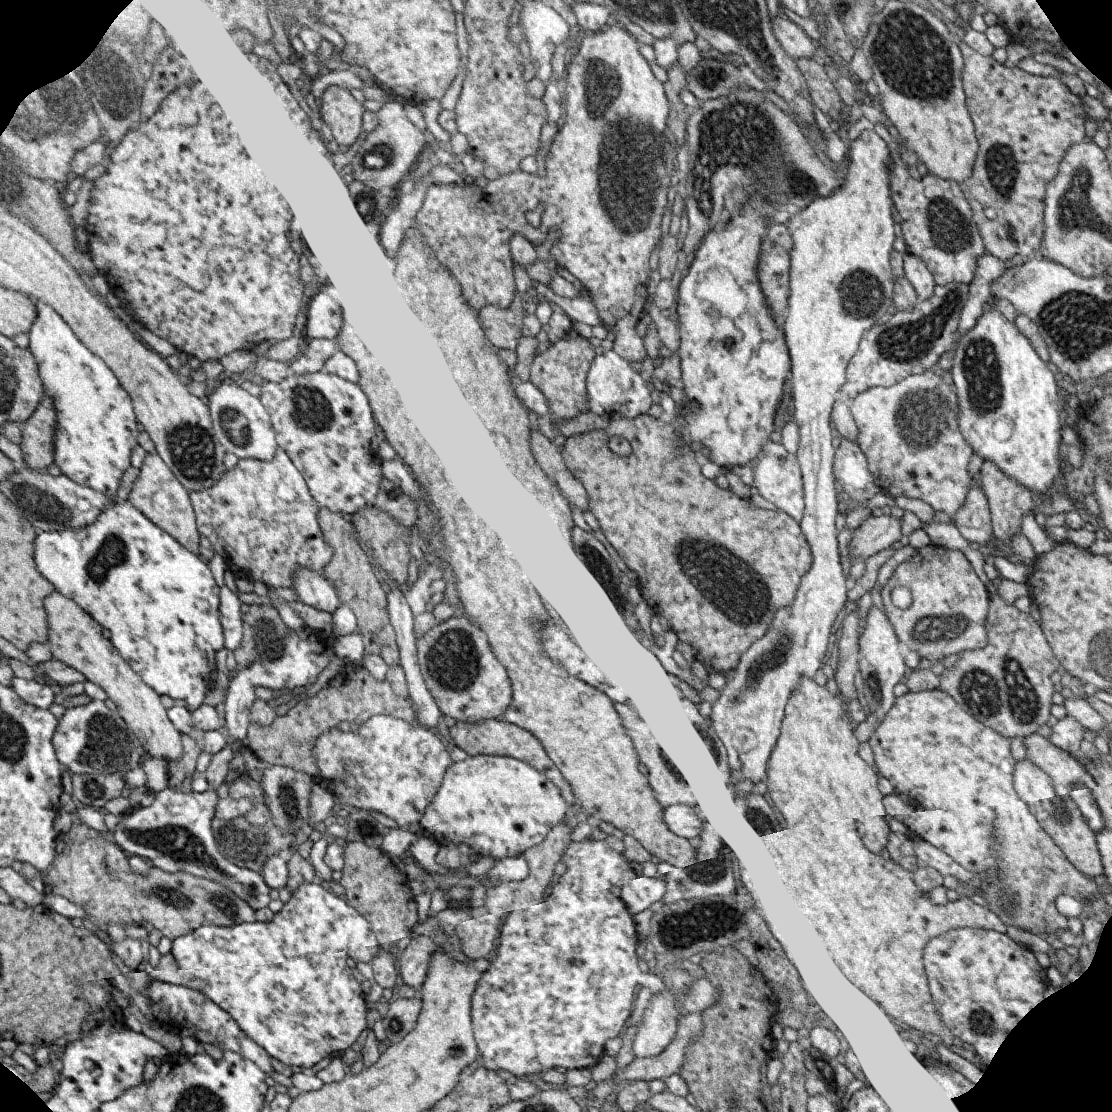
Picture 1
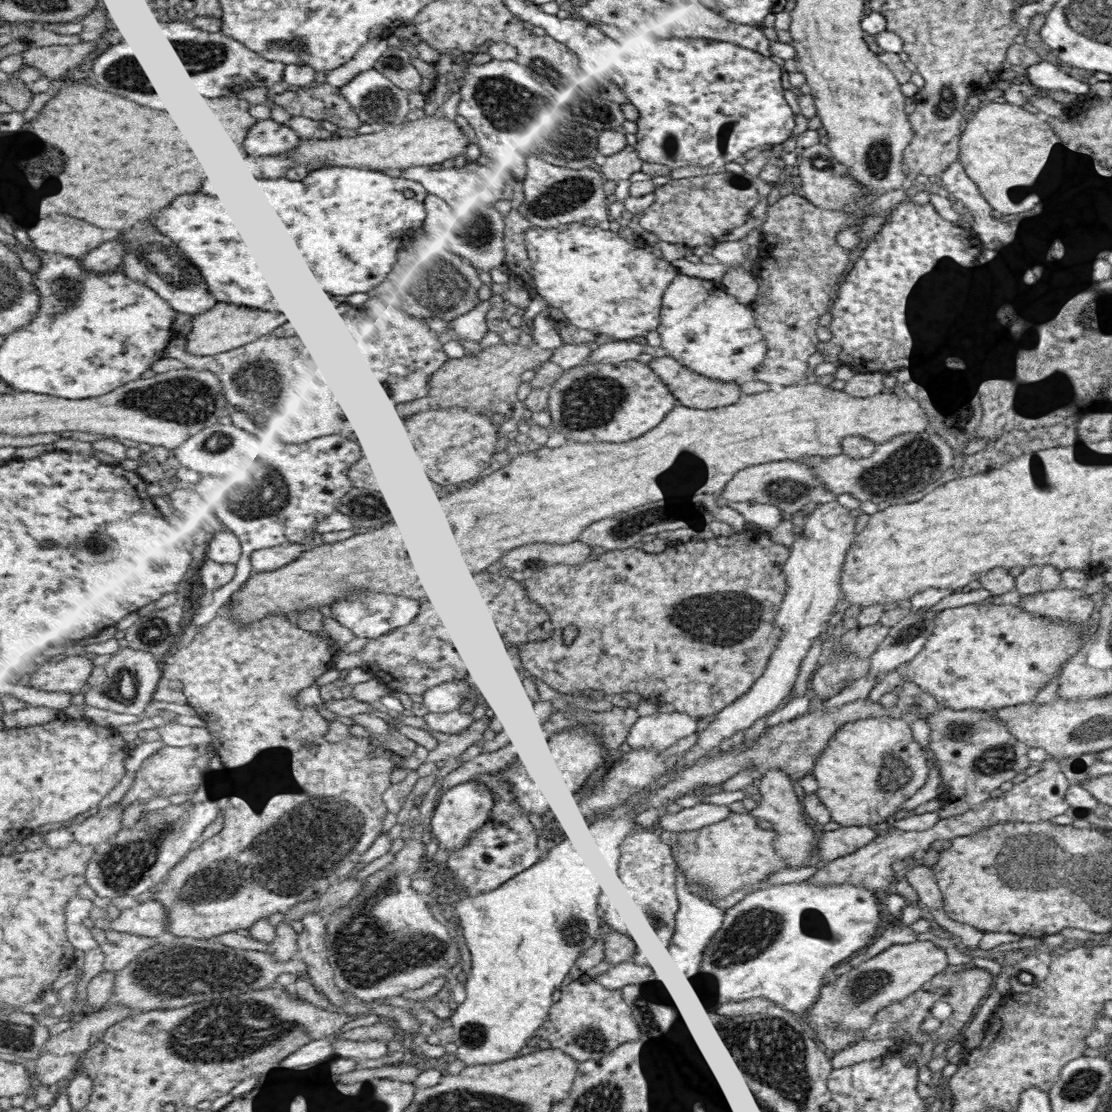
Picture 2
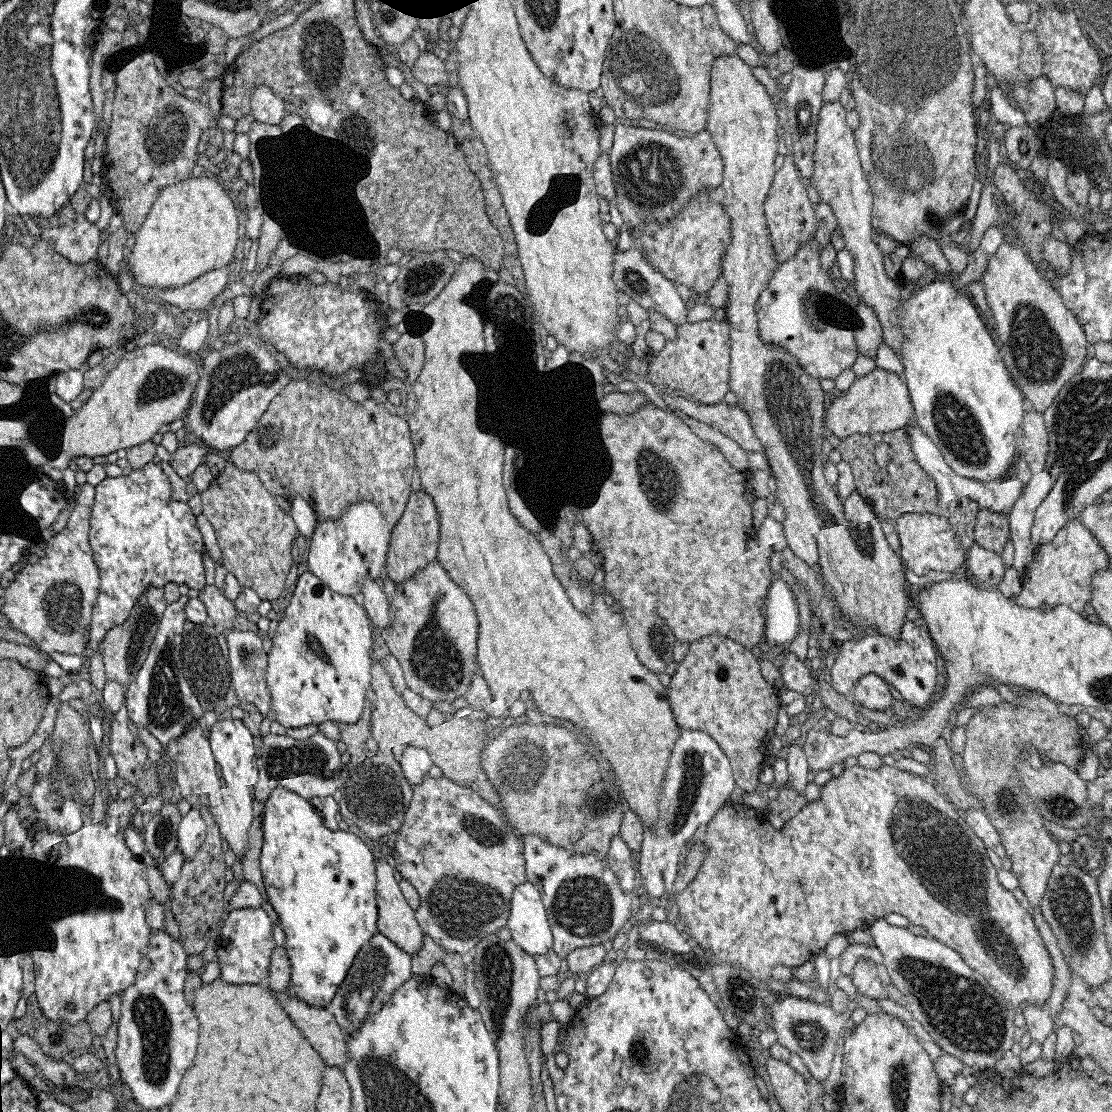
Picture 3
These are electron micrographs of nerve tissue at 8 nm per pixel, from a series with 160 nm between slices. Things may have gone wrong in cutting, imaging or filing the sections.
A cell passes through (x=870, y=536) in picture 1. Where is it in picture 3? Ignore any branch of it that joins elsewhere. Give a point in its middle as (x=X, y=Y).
(x=879, y=403)

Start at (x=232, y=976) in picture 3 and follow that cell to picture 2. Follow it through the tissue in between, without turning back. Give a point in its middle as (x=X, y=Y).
(x=270, y=138)

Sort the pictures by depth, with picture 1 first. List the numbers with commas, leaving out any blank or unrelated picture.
1, 2, 3

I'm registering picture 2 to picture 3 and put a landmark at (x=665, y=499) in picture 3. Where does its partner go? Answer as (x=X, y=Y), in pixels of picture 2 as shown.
(x=709, y=618)

